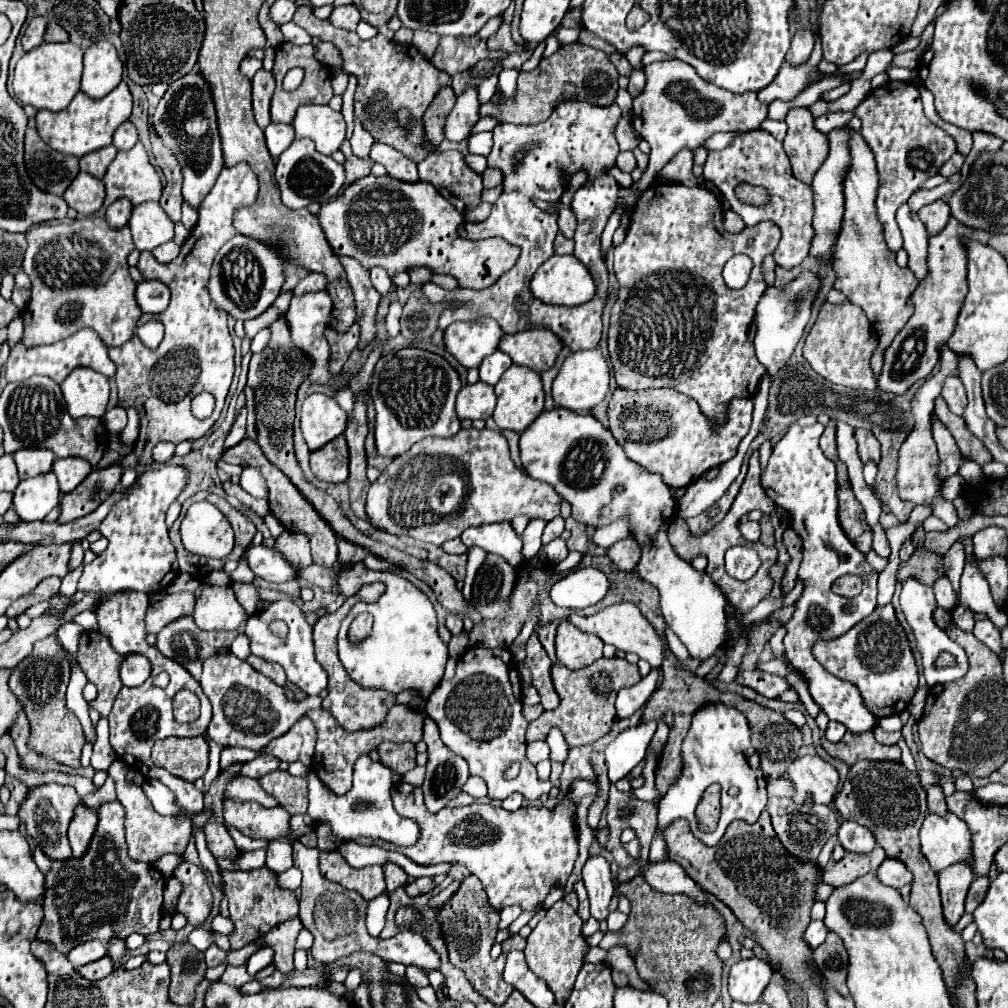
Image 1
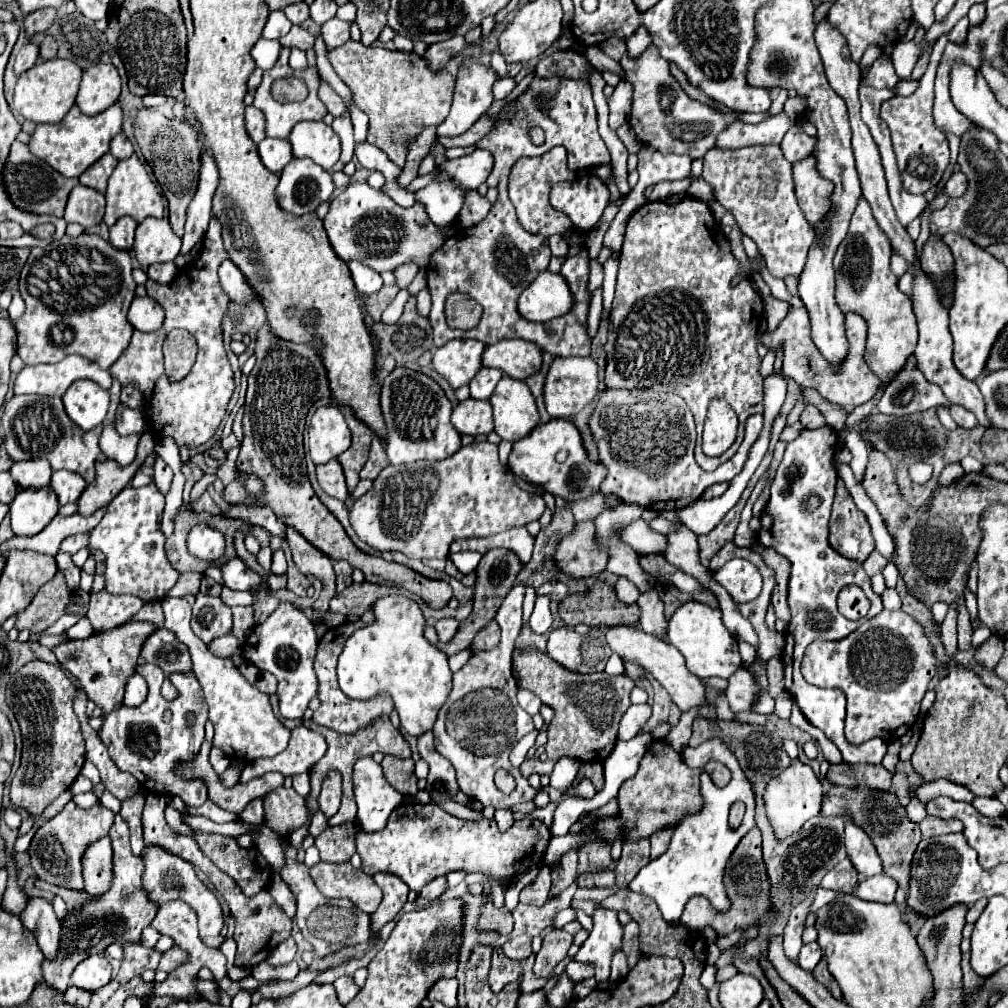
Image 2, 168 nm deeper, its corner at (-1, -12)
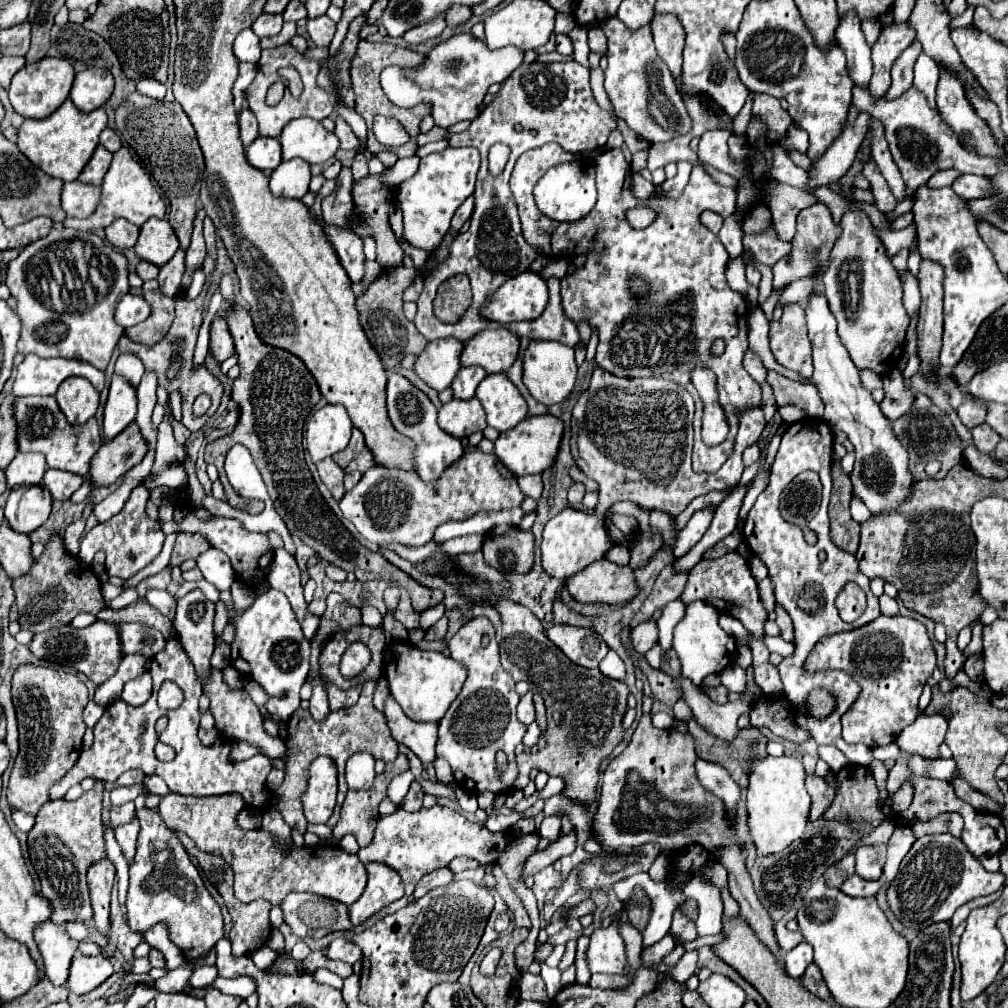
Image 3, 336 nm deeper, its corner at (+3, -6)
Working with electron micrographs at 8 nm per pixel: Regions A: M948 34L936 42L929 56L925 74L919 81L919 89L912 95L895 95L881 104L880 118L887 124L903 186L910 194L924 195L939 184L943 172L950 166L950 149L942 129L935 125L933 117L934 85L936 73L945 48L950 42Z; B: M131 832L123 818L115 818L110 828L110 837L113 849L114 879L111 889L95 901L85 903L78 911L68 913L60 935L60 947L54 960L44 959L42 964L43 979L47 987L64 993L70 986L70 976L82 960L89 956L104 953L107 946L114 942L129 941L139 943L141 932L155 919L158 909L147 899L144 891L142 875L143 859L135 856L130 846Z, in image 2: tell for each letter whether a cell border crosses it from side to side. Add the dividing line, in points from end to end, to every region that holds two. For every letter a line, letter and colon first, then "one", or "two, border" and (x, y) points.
A: one
B: one

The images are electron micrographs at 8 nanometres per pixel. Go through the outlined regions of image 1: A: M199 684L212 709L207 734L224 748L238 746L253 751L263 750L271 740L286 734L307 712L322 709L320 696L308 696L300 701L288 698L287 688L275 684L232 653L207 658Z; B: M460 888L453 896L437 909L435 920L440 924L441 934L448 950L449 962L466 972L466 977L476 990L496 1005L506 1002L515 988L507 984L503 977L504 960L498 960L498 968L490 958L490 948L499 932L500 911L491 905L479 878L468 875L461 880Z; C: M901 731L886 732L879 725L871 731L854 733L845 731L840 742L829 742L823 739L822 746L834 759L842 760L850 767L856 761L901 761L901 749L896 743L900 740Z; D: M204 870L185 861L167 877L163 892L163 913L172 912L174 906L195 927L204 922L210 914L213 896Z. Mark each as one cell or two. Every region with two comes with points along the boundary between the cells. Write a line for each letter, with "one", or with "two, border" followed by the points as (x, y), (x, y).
A: one
B: one
C: two, border (871, 730), (878, 741), (885, 744), (895, 744)
D: two, border (172, 875), (180, 884), (180, 892), (177, 899), (178, 905)

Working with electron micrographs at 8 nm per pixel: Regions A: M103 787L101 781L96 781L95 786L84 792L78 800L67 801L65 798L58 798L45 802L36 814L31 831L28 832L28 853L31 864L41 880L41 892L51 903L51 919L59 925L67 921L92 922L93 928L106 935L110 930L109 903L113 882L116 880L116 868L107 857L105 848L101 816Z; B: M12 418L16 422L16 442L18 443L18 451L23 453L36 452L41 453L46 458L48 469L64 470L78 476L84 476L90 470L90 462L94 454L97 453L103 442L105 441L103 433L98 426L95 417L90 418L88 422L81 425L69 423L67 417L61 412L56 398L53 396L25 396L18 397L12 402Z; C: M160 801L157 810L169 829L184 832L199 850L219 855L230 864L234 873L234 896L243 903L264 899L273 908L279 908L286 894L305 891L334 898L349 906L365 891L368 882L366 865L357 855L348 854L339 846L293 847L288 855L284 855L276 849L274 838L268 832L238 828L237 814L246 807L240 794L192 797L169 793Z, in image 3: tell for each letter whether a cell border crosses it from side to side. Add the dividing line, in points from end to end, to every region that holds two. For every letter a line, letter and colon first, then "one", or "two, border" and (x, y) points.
A: two, border (106, 857), (96, 860), (87, 869), (85, 875), (92, 910), (92, 921)
B: one
C: one

